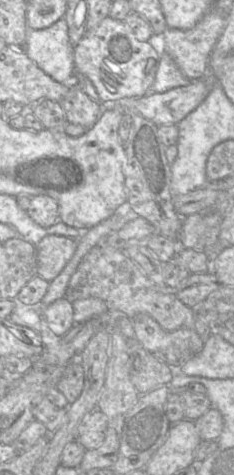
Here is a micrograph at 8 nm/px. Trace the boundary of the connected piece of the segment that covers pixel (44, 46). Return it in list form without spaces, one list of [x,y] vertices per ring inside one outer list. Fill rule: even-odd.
[[[64,18],[44,29],[29,29],[22,49],[53,80],[77,85],[88,97],[100,102],[92,82],[75,71],[74,46],[70,43]]]

